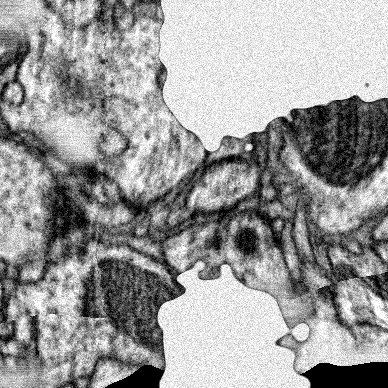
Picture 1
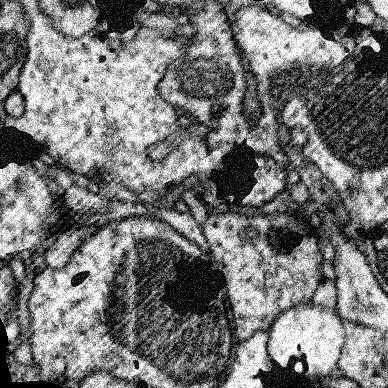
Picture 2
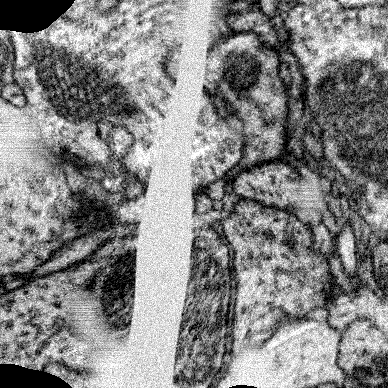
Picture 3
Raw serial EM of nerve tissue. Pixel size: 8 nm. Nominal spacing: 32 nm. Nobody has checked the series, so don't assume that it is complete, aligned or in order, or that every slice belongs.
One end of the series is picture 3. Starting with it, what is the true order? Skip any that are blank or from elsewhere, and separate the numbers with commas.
3, 1, 2

